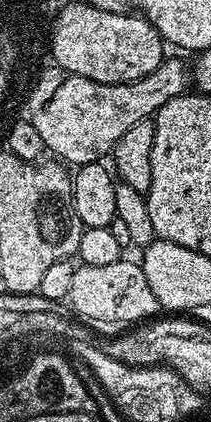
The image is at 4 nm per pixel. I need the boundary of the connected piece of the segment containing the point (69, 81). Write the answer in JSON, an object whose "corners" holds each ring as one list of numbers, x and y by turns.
{"corners":[[167,57,156,71,128,84,100,84,96,80,61,70,59,66,47,66,26,98,24,114,36,132,40,132,47,151,55,159,74,168,102,162,124,132,128,132,140,120,153,117,168,100,185,93,190,82,188,64,180,58]]}

